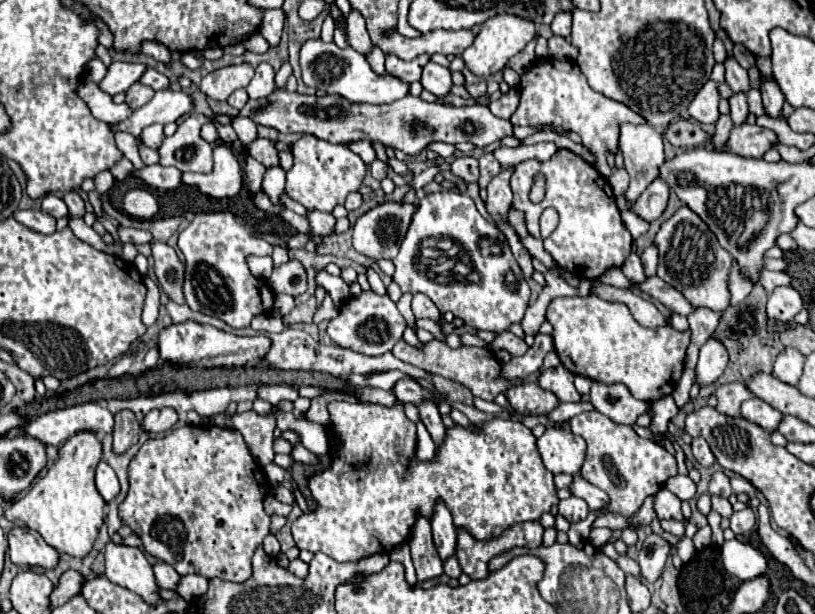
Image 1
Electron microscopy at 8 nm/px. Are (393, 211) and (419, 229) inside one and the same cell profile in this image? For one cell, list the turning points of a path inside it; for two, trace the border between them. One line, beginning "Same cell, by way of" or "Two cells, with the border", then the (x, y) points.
Two cells, with the border (391, 259), (398, 255), (400, 246), (410, 229), (415, 209), (418, 209), (418, 203), (416, 202)

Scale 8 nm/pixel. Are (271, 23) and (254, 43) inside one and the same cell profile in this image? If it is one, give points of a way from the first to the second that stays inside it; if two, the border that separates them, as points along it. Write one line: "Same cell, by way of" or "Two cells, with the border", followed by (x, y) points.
Two cells, with the border (259, 32), (260, 34), (262, 34), (262, 36), (264, 36), (264, 38), (266, 38), (268, 44), (270, 44), (270, 47)

